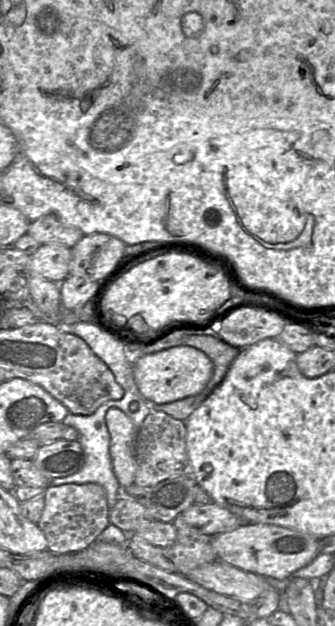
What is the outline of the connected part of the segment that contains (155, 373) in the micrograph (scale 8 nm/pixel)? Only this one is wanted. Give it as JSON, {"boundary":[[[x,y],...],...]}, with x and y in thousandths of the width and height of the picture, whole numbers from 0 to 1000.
{"boundary":[[[540,551],[412,572],[397,583],[397,604],[430,636],[490,645],[597,628],[627,609],[636,586],[636,578],[609,562]]]}

